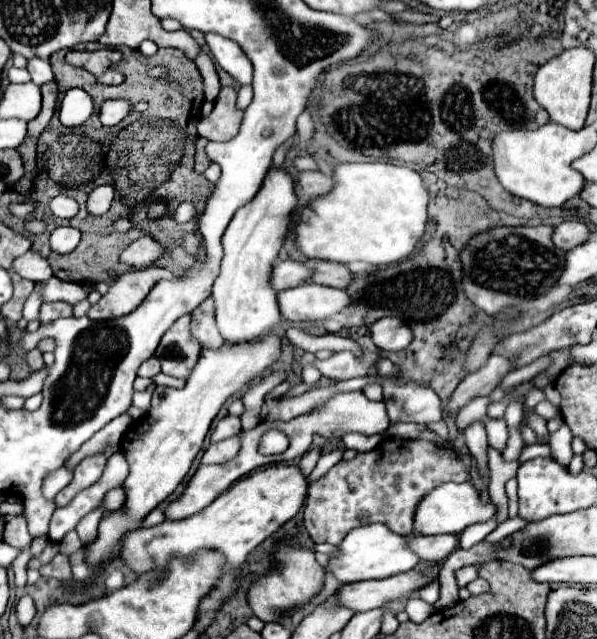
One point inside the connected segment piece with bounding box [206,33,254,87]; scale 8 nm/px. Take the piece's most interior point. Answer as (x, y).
(228, 55)

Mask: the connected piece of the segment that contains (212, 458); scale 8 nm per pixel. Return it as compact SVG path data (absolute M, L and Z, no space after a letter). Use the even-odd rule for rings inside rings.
M234 435L234 437L230 437L230 439L224 439L224 441L220 441L220 443L210 445L210 447L204 451L204 455L202 455L202 463L204 463L204 465L226 463L226 461L230 461L230 459L238 453L238 449L240 449L240 439L238 439L238 435Z

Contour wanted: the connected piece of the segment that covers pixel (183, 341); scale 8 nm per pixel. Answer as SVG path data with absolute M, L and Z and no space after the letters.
M190 315L180 317L162 337L154 357L162 363L162 373L186 379L200 357L200 343L190 335Z

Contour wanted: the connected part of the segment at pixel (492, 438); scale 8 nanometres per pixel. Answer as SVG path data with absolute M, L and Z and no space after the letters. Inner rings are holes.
M486 419L486 431L488 431L488 443L502 451L504 445L506 445L506 439L508 439L508 427L504 423L504 419Z

